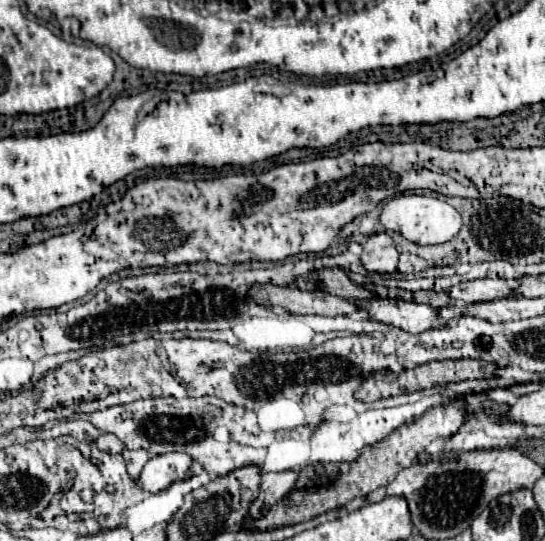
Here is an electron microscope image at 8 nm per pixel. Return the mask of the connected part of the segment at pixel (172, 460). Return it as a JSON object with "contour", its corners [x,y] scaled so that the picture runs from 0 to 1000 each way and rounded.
{"contour":[[[305,837],[279,845],[264,860],[253,896],[275,911],[305,908],[316,893],[341,885],[349,863],[352,863],[352,845],[345,837]]]}

